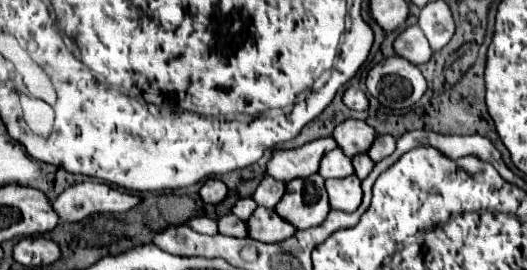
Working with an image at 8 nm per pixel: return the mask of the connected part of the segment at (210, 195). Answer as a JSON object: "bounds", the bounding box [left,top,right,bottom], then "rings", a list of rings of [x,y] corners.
{"bounds":[200,179,228,203],"rings":[[[206,179],[200,189],[200,197],[204,203],[220,203],[226,195],[228,195],[228,187],[218,179]]]}

